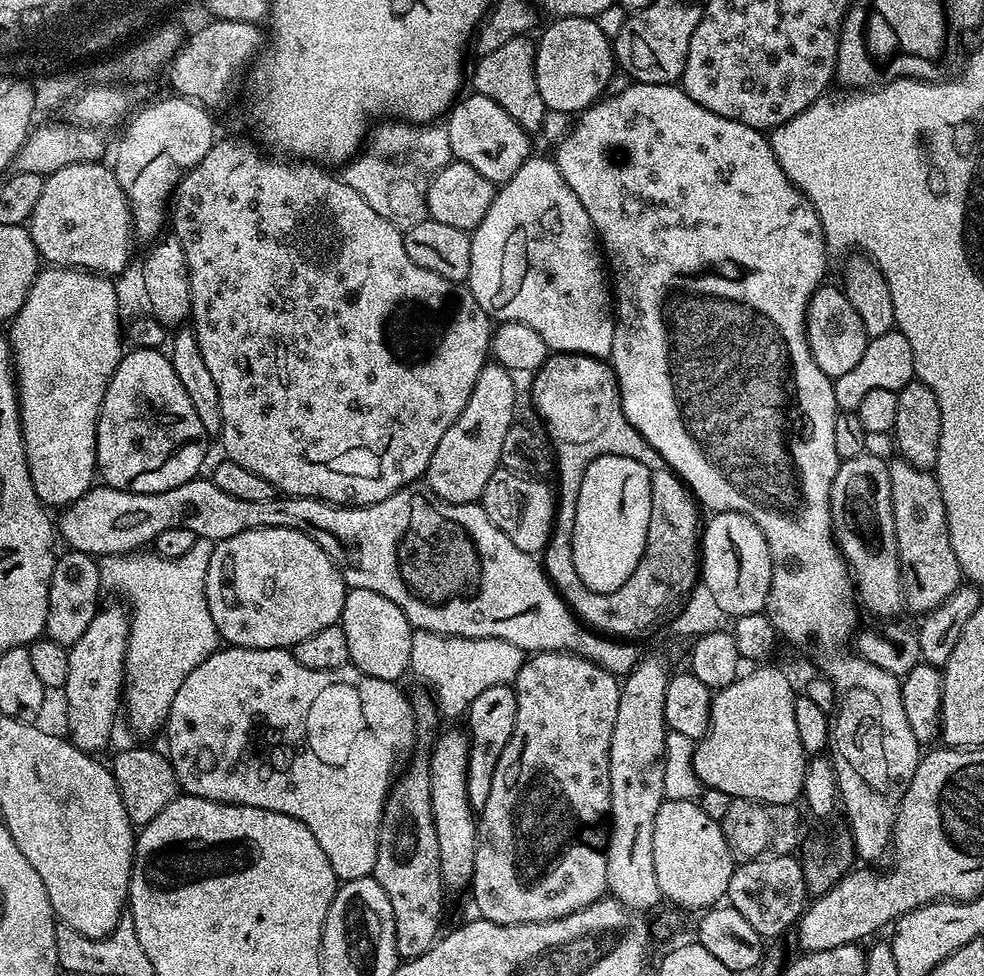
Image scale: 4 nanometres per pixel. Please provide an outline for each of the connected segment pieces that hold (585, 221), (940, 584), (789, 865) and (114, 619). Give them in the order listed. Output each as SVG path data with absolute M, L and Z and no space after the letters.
M539 154L533 155L520 167L518 174L514 174L514 178L499 185L494 202L490 202L490 210L486 210L486 218L482 218L482 222L471 233L471 237L470 274L466 281L466 287L489 318L496 322L509 320L530 326L542 336L542 342L546 342L546 346L553 353L579 352L582 356L611 357L616 321L614 308L610 303L610 280L606 275L606 261L598 247L598 237L590 222L590 214L586 214L586 206L582 206L582 202L578 202L578 198L575 197L574 190L570 190L570 186L566 186L562 174L556 169L556 165L551 159L543 160Z
M901 458L889 459L887 465L904 602L909 609L912 607L917 614L923 614L946 602L962 583L958 558L954 558L954 546L950 546L946 506L942 502L942 490L929 469L919 468Z
M767 854L733 867L726 900L754 926L760 937L769 938L782 935L784 928L791 929L799 921L809 896L803 863L792 854Z
M101 607L94 614L94 622L86 626L86 634L82 634L82 638L68 648L70 674L66 674L62 689L64 700L68 703L66 736L75 748L89 754L100 754L107 746L112 736L116 711L122 708L124 659L128 649L130 620L125 609L121 608Z

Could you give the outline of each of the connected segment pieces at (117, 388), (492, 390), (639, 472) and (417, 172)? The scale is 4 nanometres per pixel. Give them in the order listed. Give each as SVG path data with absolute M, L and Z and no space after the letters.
M136 346L133 349L133 352L132 349L125 351L124 355L120 357L120 364L110 378L110 386L106 390L106 398L102 402L102 410L96 427L96 466L99 479L109 488L117 488L123 492L133 492L134 494L158 494L162 490L174 490L174 486L182 486L201 475L200 467L204 464L206 433L202 422L198 422L198 414L194 414L194 406L186 394L186 386L182 386L182 382L178 382L178 374L174 374L171 359L165 353L163 356L163 351L154 348Z
M495 362L485 364L482 374L478 374L466 410L462 410L454 426L442 434L442 442L438 442L438 450L434 450L434 458L430 458L430 466L422 477L423 483L428 483L427 491L437 501L475 504L483 497L490 474L501 467L502 442L506 442L506 432L514 423L512 411L516 408L516 384L512 380L515 380L513 373Z
M603 456L586 466L582 490L578 490L576 499L572 557L574 570L578 570L578 578L590 591L613 592L626 582L626 578L630 578L630 574L634 574L648 541L651 477L652 469L645 466L642 460L634 458Z
M404 120L394 121L398 122L386 122L369 133L361 152L343 167L342 178L352 190L356 190L364 198L371 210L405 232L415 226L425 215L429 186L433 178L446 165L452 163L454 154L450 148L449 130L445 123L411 124Z

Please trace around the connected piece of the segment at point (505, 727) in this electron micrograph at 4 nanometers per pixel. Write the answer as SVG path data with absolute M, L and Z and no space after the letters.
M512 684L490 686L490 690L482 690L474 702L468 704L466 713L466 731L468 734L468 797L473 809L486 806L486 798L490 795L490 785L494 782L494 766L498 766L498 758L502 758L502 750L506 750L506 742L510 742L510 734L514 734L514 718L518 710L516 689Z

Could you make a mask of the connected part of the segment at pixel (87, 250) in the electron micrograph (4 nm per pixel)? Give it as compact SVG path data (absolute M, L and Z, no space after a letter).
M104 162L71 164L51 172L42 186L42 194L38 197L34 214L26 227L41 261L57 268L73 268L99 274L104 278L116 278L132 256L132 244L134 245L132 211L128 209L126 194L122 194L115 174Z

